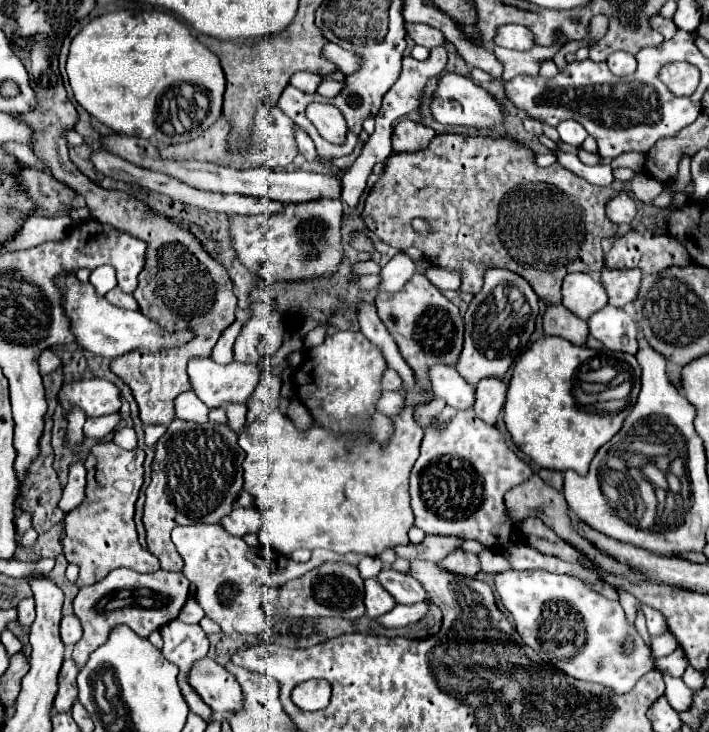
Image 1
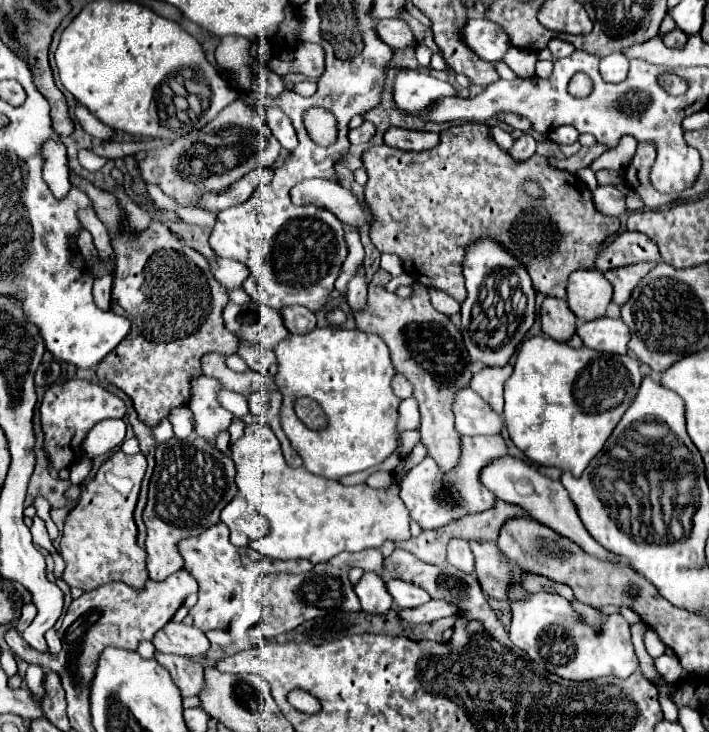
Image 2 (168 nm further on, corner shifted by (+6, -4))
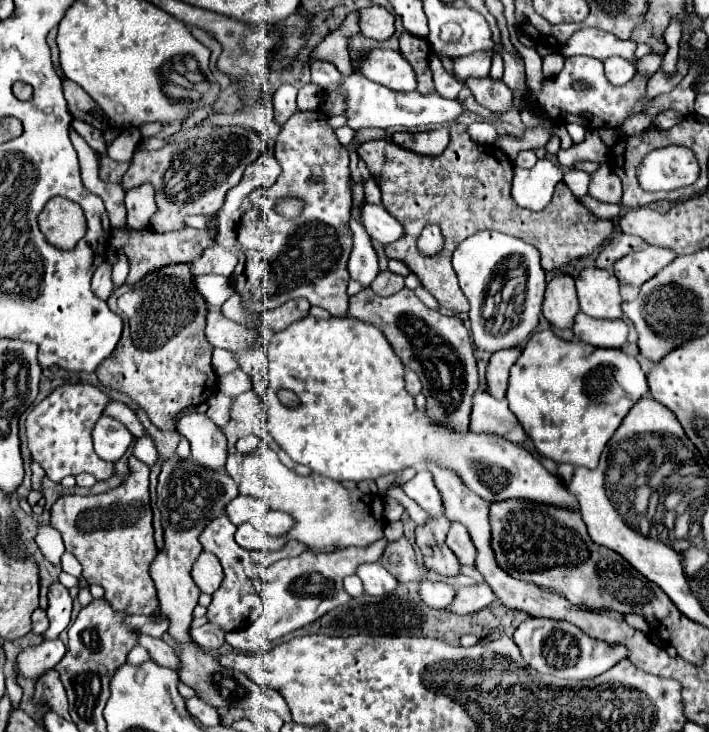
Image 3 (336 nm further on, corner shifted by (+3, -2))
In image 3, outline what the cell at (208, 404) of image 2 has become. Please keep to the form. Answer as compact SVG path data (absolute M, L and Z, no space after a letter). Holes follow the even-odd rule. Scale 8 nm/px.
M191 414L179 422L179 434L191 442L191 458L205 468L223 468L227 460L227 438L207 414Z

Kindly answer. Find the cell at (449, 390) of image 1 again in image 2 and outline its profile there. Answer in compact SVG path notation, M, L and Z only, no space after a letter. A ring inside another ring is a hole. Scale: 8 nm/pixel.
M464 388L456 394L454 414L456 430L462 436L500 434L504 428L504 418L496 414L472 388Z

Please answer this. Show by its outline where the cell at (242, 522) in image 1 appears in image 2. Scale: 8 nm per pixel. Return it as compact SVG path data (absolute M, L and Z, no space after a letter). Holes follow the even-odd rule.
M252 514L250 522L248 522L248 528L246 528L246 536L250 540L256 540L256 538L262 538L264 534L268 534L268 530L270 530L268 520L262 514Z

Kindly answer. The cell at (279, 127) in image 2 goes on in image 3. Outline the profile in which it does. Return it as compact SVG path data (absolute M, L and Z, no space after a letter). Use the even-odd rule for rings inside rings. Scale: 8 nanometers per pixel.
M281 84L273 96L273 106L275 106L275 120L279 126L283 126L291 114L297 112L297 88L291 84Z

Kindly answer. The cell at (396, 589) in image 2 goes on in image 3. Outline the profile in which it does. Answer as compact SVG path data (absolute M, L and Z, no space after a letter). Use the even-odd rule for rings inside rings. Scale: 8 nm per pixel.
M425 580L419 584L417 594L421 598L421 602L425 602L431 608L445 608L451 600L455 590L443 582L433 582L433 580Z

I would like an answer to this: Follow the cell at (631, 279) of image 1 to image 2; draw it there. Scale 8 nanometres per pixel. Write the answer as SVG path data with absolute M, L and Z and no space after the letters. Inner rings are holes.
M640 262L640 264L634 264L634 266L620 266L620 268L612 268L608 272L604 272L604 276L612 282L614 286L614 302L618 306L622 306L632 290L636 288L636 284L656 266L656 262Z

